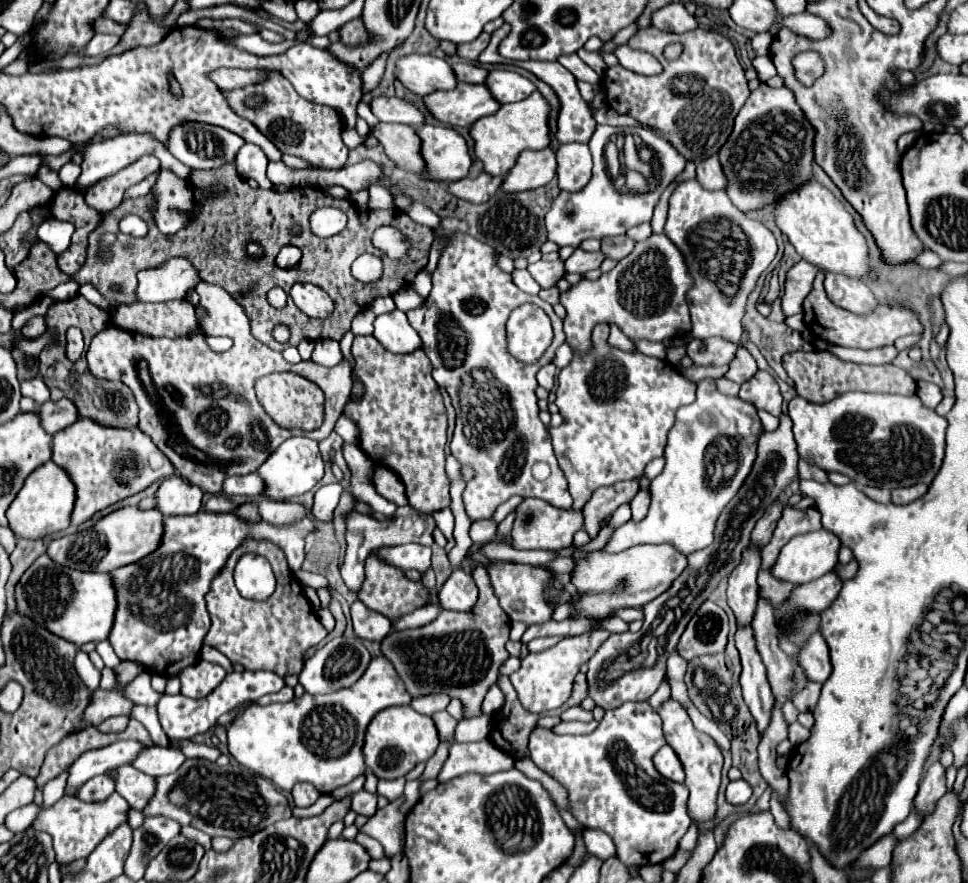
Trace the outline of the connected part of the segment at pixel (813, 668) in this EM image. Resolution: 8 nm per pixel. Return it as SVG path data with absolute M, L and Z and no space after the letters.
M813 634L799 650L799 664L811 682L823 684L831 674L829 646L821 634Z

